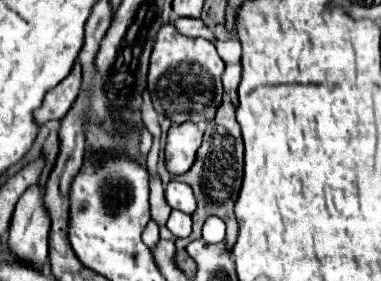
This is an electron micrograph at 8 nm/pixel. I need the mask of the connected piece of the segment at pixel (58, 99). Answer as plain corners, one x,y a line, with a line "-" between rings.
75,64
67,80
59,82
53,90
47,92
43,106
35,110
35,122
45,124
47,120
61,120
75,102
79,88
81,88
81,66

